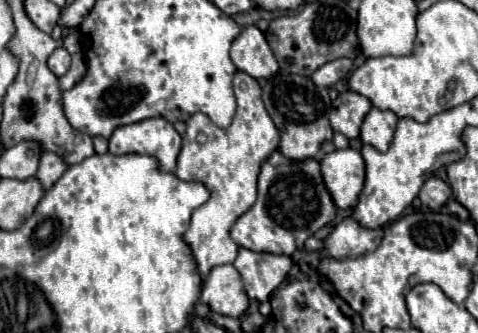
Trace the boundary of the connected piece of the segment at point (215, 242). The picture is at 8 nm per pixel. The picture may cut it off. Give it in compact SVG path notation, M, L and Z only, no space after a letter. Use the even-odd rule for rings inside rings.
M235 72L233 88L235 88L235 98L237 98L237 110L235 110L231 126L223 130L215 126L205 114L193 114L187 120L183 148L177 158L177 168L173 172L179 180L199 182L211 192L211 198L195 210L191 218L191 226L185 232L185 242L191 248L195 270L201 278L207 278L211 268L219 264L229 264L237 258L239 246L231 240L229 228L243 212L247 212L253 206L257 198L259 168L267 160L267 156L273 150L277 150L277 142L279 142L279 132L263 106L261 88L257 80L251 78L249 74ZM197 132L207 134L205 144L199 144L195 140Z

